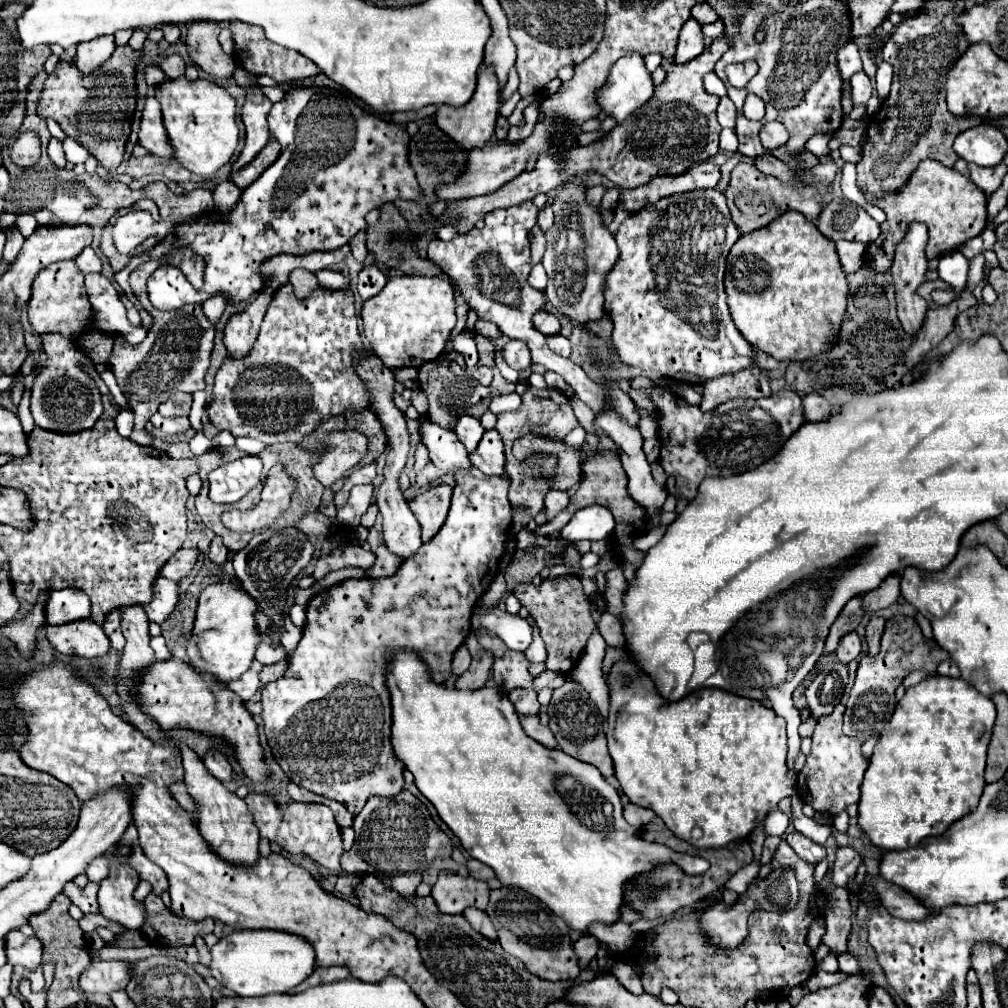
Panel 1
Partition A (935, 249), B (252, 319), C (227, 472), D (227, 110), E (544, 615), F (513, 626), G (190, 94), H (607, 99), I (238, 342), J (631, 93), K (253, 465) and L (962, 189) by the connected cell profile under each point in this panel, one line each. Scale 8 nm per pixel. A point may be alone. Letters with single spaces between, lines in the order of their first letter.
A L
B I
C K
D G
E
F
H J

